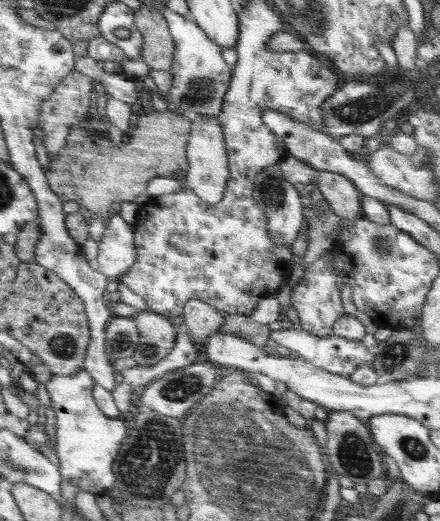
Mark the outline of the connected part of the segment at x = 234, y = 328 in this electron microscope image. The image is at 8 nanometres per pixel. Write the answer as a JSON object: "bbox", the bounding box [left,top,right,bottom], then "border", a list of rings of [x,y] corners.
{"bbox":[219,313,271,347],"border":[[[250,313],[245,316],[230,316],[226,314],[224,324],[219,328],[223,333],[239,336],[245,341],[252,342],[257,347],[263,347],[268,342],[271,330],[269,325],[256,322]]]}

